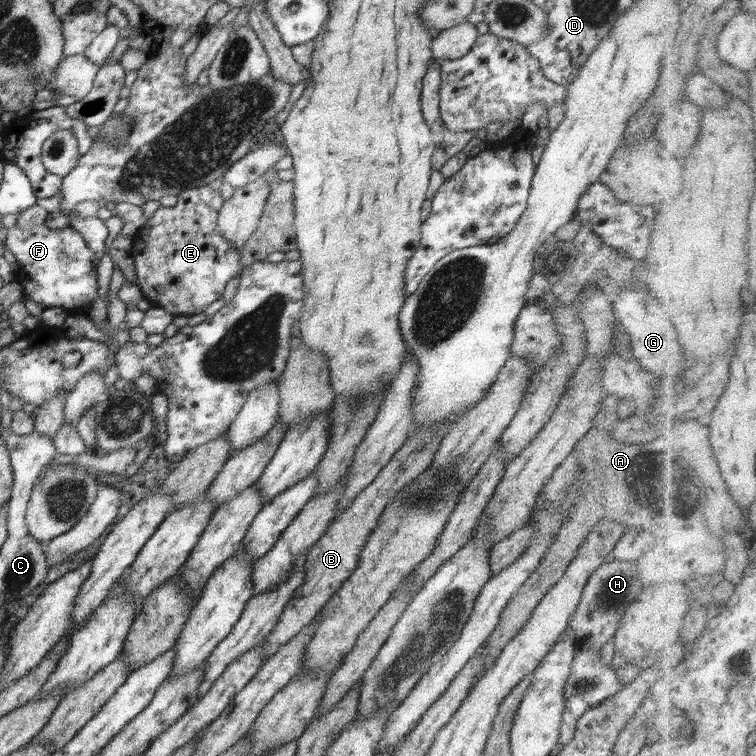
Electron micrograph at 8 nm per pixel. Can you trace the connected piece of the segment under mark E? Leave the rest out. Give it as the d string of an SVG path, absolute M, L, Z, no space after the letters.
M209 183L183 190L177 195L175 205L171 207L160 205L146 224L137 230L132 237L133 243L129 253L133 258L136 274L133 285L142 291L143 298L152 306L163 308L170 314L192 316L203 312L212 302L222 298L227 282L241 274L244 266L239 255L240 248L231 246L217 230L217 212L225 202L220 189L218 191L212 189Z

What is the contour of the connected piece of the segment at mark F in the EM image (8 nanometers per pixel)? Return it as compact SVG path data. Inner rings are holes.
M42 223L30 229L14 225L14 227L8 229L6 248L16 257L20 268L30 276L29 281L24 281L21 285L25 298L36 302L44 309L58 307L71 311L97 298L96 266L98 262L95 261L95 252L88 248L84 237L72 226L64 229L48 229Z

